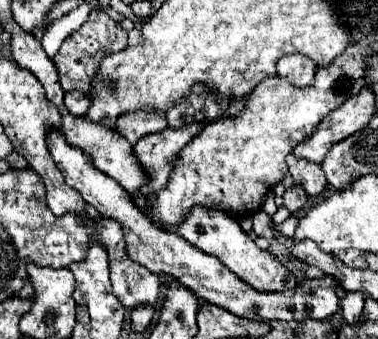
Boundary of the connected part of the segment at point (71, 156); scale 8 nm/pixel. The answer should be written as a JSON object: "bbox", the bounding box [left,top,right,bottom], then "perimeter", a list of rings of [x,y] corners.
{"bbox":[48,131,340,321],"perimeter":[[[58,131],[48,133],[48,149],[50,155],[64,175],[66,185],[74,187],[86,203],[96,207],[96,211],[102,217],[110,217],[120,223],[124,231],[126,241],[126,253],[132,261],[144,265],[152,273],[168,273],[176,279],[180,279],[188,289],[192,289],[198,297],[202,297],[208,303],[214,303],[238,317],[246,317],[250,321],[304,321],[308,319],[326,319],[336,313],[338,309],[338,295],[336,287],[340,285],[334,277],[320,277],[320,279],[304,279],[294,289],[286,289],[280,293],[262,293],[246,285],[238,275],[234,275],[218,257],[202,253],[198,247],[186,243],[176,233],[166,233],[160,227],[156,227],[142,211],[136,209],[136,205],[130,201],[130,195],[110,177],[104,173],[98,173],[90,161],[86,161],[86,155],[80,149],[68,147],[66,139]]]}

